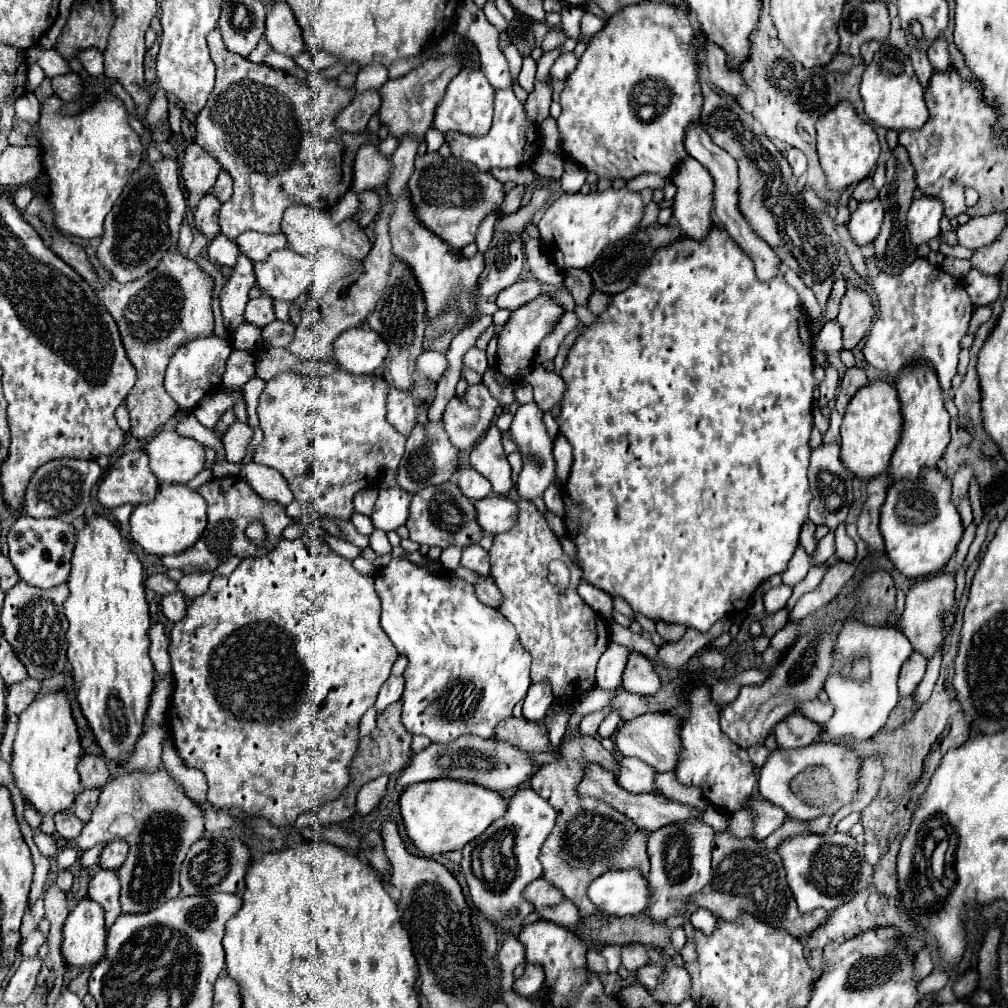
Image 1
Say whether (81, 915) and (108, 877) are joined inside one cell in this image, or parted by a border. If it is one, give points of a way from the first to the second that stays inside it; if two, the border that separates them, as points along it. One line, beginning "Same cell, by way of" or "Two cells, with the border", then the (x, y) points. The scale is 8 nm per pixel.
Two cells, with the border (87, 897), (90, 897), (90, 900), (93, 900), (94, 902), (100, 904), (100, 906), (102, 906), (102, 908), (105, 910), (105, 925), (107, 929)

